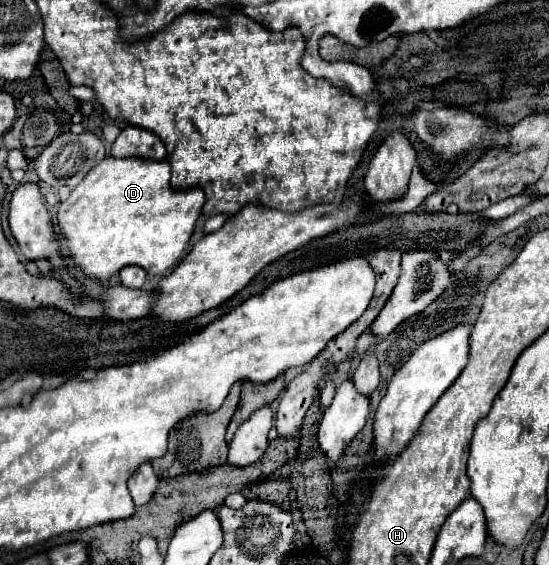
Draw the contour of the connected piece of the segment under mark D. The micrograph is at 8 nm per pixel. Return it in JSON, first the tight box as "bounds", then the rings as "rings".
{"bounds":[56,157,204,283],"rings":[[[106,157],[90,169],[84,181],[74,187],[70,197],[60,203],[56,221],[62,237],[68,239],[66,257],[70,257],[86,277],[108,283],[114,273],[128,265],[138,265],[152,275],[164,275],[166,269],[176,265],[188,245],[194,223],[202,213],[202,201],[204,197],[200,189],[190,189],[190,193],[174,193],[170,189],[168,161],[126,161]]]}

